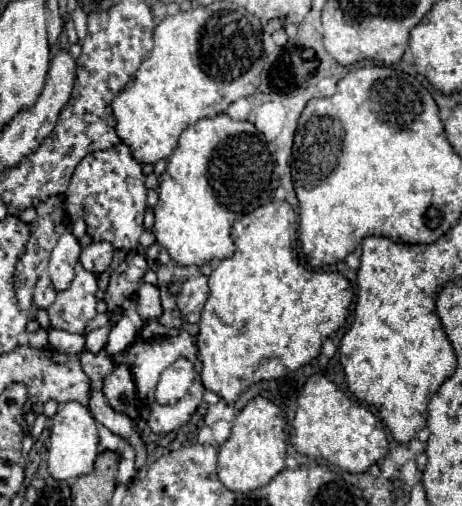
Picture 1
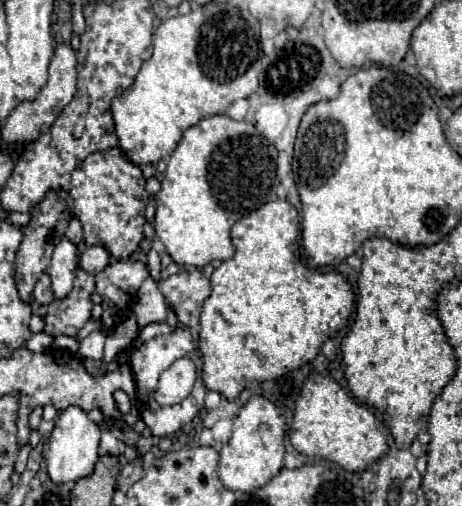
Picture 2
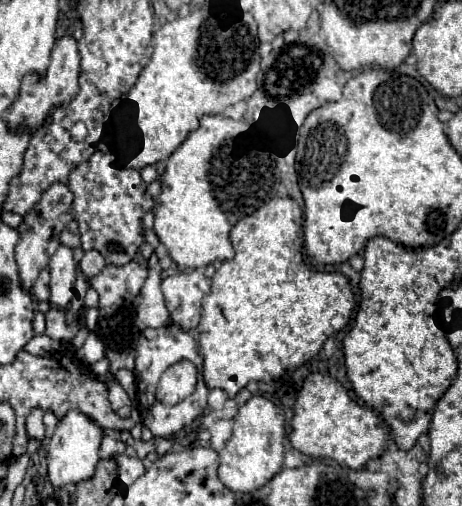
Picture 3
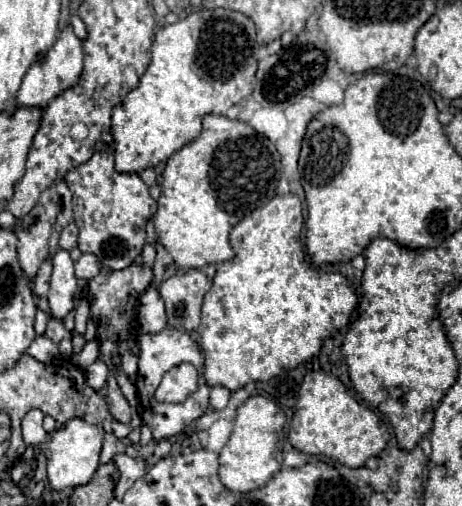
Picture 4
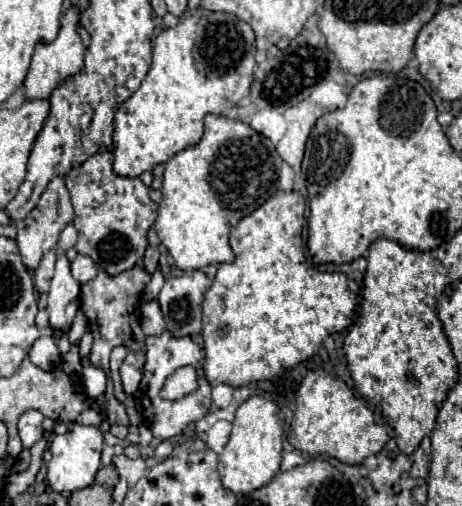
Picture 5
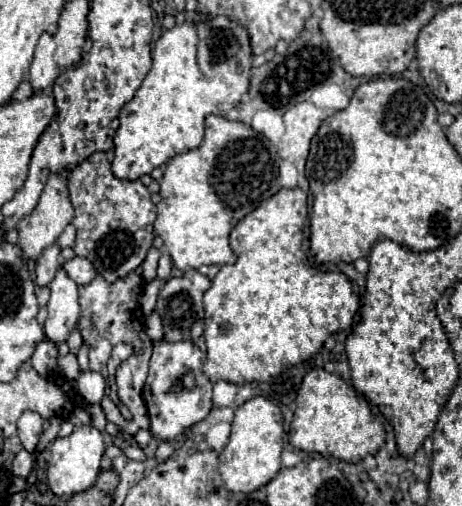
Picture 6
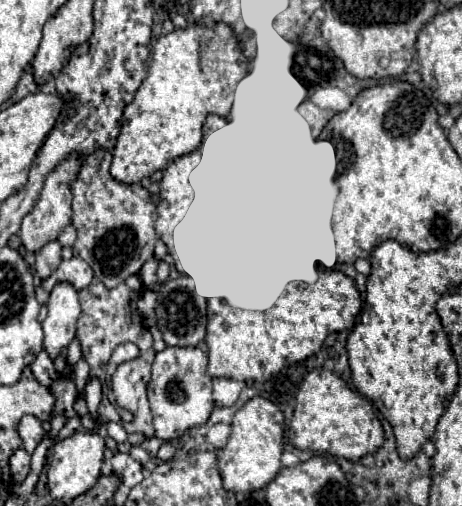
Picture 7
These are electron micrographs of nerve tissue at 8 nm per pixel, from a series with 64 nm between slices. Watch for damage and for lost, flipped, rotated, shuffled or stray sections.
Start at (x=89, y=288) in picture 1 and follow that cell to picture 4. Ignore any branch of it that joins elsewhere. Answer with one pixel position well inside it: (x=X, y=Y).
(x=56, y=331)

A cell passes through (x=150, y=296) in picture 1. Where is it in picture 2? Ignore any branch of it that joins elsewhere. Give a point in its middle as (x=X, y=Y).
(x=150, y=307)

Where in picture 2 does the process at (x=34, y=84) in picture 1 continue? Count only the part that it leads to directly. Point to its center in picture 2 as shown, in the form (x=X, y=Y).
(x=16, y=60)

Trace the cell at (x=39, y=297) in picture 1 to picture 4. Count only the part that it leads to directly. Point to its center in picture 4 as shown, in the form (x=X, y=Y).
(x=41, y=284)

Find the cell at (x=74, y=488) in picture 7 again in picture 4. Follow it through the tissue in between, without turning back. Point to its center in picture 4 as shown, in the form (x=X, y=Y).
(x=75, y=450)

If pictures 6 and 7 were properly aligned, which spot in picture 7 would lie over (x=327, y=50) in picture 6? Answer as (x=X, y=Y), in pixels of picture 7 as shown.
(x=327, y=50)

